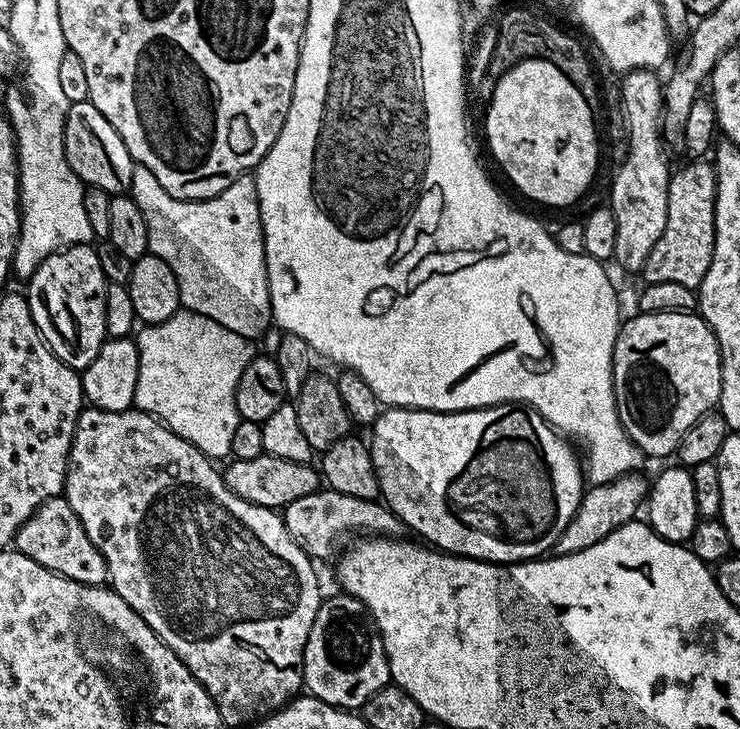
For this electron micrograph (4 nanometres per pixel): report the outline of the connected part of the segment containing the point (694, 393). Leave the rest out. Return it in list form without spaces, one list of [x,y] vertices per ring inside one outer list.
[[[640,312],[633,320],[625,319],[614,342],[612,385],[618,418],[641,453],[645,457],[673,455],[686,430],[720,403],[722,362],[716,336],[696,312]]]

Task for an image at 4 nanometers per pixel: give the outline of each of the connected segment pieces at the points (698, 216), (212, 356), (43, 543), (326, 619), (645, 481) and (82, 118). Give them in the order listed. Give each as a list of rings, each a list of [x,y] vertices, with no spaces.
[[[692,158],[668,177],[668,209],[666,230],[662,238],[654,242],[650,258],[642,269],[643,283],[679,282],[681,286],[699,289],[706,270],[710,270],[710,258],[714,254],[714,202],[716,201],[716,172],[704,158]]]
[[[190,311],[171,316],[160,324],[141,327],[139,332],[140,369],[135,407],[155,416],[205,456],[227,457],[238,419],[235,388],[254,355],[253,341]]]
[[[63,495],[50,498],[22,522],[22,526],[16,531],[14,541],[15,551],[26,554],[26,558],[34,558],[38,566],[46,566],[46,570],[57,572],[59,576],[70,578],[74,582],[83,584],[103,585],[108,580],[108,567],[106,558],[90,542],[78,514],[70,510],[70,502]]]
[[[339,595],[332,596],[329,600],[328,597],[321,599],[318,614],[314,614],[314,626],[310,626],[310,638],[306,638],[304,651],[304,688],[311,695],[335,708],[360,710],[370,698],[370,694],[378,694],[378,690],[390,683],[392,675],[380,631],[372,621],[366,606],[353,596]]]
[[[643,471],[627,472],[605,484],[591,485],[580,499],[574,518],[566,526],[566,530],[558,538],[555,551],[559,555],[574,554],[578,550],[587,550],[594,542],[602,542],[606,534],[614,534],[618,526],[626,526],[637,519],[636,511],[645,507],[650,487],[649,477],[643,476]]]
[[[91,100],[68,105],[64,149],[66,162],[70,162],[76,177],[84,181],[87,187],[101,188],[110,194],[124,194],[131,189],[134,161],[130,150],[126,150],[126,142],[118,138],[118,130],[114,130],[114,126],[102,118],[102,110],[98,110]]]

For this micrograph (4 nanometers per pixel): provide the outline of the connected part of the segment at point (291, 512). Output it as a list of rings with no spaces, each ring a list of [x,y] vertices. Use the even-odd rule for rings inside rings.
[[[317,490],[306,494],[306,498],[294,498],[294,502],[284,507],[282,515],[290,538],[294,538],[300,549],[316,562],[328,560],[332,555],[335,557],[336,547],[347,532],[360,532],[356,534],[368,538],[400,538],[406,532],[404,523],[379,499],[350,498],[350,494],[338,494],[331,490]]]

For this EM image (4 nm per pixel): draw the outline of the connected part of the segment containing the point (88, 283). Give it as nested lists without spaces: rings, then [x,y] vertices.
[[[74,244],[70,248],[50,254],[38,266],[38,270],[27,281],[26,295],[30,314],[34,318],[34,326],[40,336],[59,360],[66,362],[71,368],[82,370],[98,354],[106,339],[106,294],[109,277],[104,277],[104,268],[100,265],[100,256],[88,244]]]

